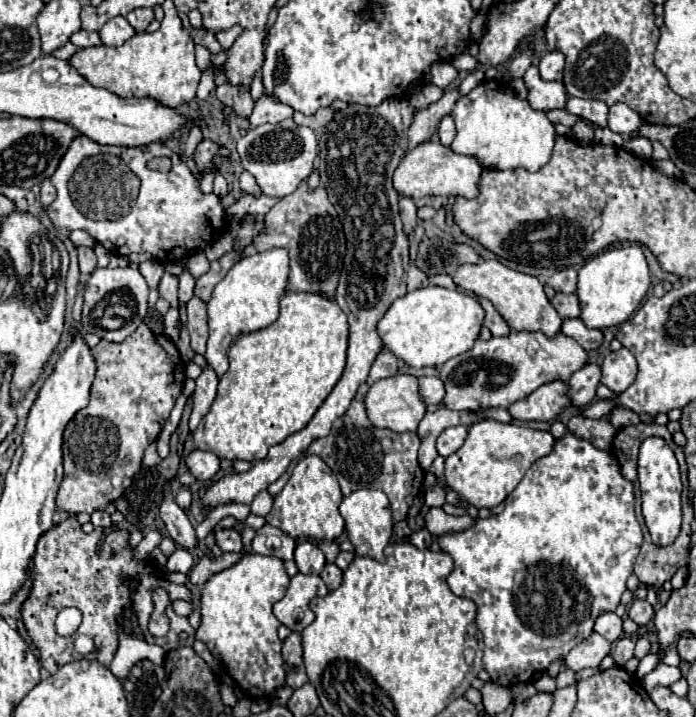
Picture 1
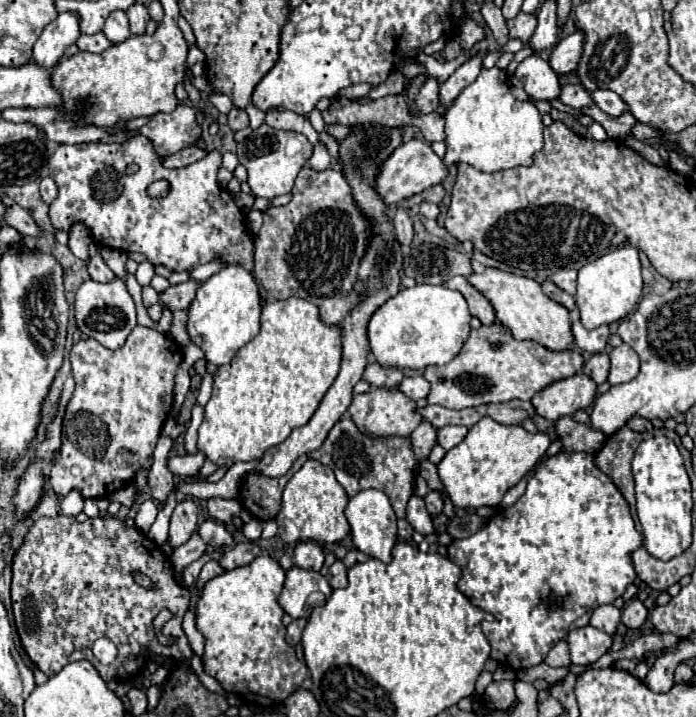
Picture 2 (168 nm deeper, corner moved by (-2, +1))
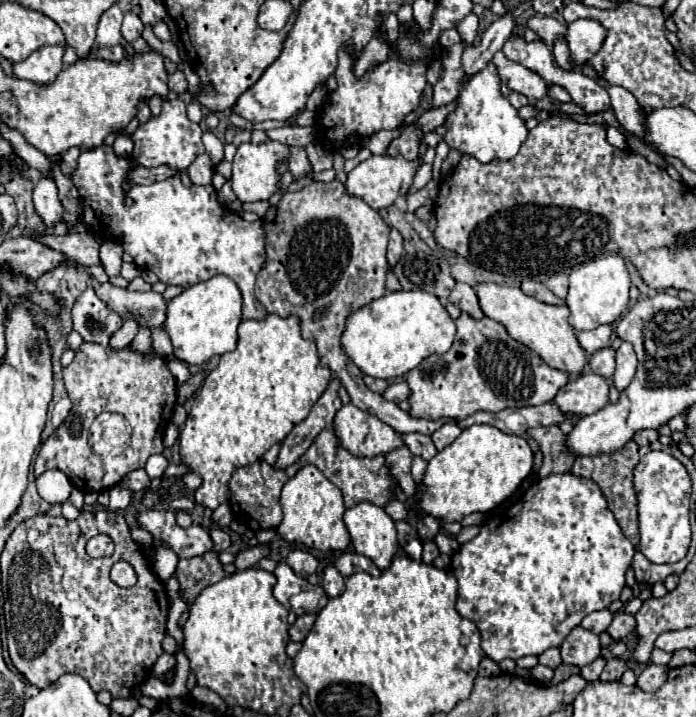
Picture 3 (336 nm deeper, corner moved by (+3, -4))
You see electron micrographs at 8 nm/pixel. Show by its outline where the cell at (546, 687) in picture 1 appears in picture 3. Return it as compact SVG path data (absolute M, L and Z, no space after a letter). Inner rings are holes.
M576 626L560 646L562 662L574 666L586 666L600 656L600 642L598 636L582 626Z

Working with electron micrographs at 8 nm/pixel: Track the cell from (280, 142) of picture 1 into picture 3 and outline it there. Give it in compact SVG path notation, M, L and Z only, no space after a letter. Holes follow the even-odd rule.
M266 140L264 144L240 144L232 160L232 190L240 202L268 200L278 182L276 162L288 158L288 146Z

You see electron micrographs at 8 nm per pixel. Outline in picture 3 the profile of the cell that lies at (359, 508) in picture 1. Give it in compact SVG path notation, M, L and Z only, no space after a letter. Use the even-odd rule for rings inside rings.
M360 502L344 512L344 524L358 554L368 556L380 570L386 570L398 550L394 520L384 508Z

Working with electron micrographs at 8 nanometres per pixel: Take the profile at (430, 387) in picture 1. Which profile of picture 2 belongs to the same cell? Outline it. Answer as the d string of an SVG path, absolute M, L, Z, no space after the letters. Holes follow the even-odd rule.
M415 375L415 377L405 377L401 383L399 383L399 389L411 397L413 401L419 401L419 399L425 399L429 395L429 381L425 381L423 375Z

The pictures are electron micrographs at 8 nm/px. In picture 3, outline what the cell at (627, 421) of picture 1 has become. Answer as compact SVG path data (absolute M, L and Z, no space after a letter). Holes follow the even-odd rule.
M640 430L640 432L634 434L632 440L634 440L638 446L650 446L652 442L658 440L658 432L656 432L656 430Z

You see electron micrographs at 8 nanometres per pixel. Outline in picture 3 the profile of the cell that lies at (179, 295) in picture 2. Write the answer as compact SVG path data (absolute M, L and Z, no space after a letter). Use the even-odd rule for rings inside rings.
M110 282L100 284L96 290L98 298L110 310L116 310L124 320L128 320L128 312L144 326L158 328L164 324L166 300L156 292L128 292L126 288L116 288Z

